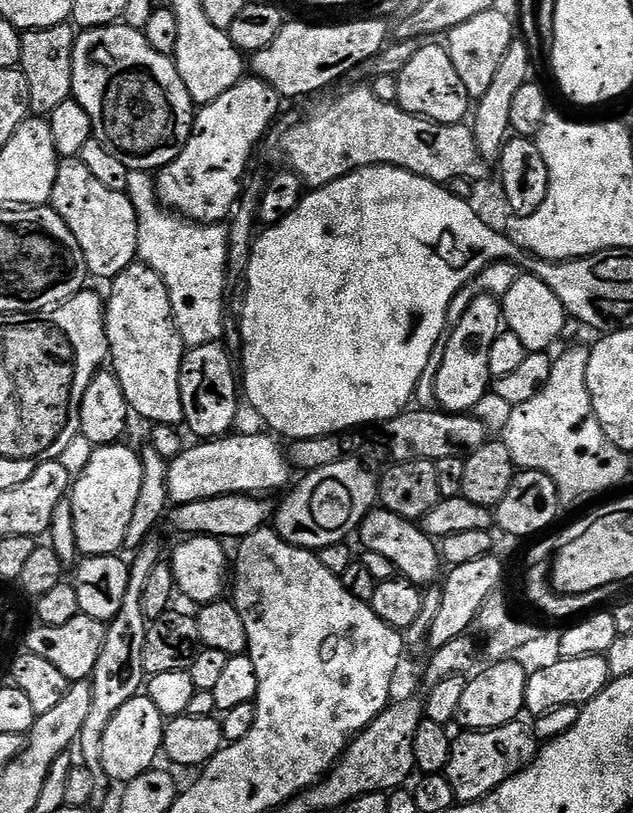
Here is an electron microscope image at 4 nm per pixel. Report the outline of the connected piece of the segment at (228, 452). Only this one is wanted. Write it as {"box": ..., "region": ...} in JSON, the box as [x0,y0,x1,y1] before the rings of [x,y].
{"box":[168,435,294,505],"region":[[[236,435],[196,442],[193,448],[192,445],[185,447],[178,458],[168,461],[168,498],[173,505],[202,502],[202,498],[218,498],[226,494],[264,496],[289,487],[288,479],[294,474],[294,468],[285,445],[280,445],[281,441],[275,435]]]}

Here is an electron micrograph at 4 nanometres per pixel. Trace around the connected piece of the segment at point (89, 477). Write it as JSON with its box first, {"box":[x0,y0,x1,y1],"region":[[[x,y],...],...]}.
{"box":[70,443,142,556],"region":[[[127,443],[101,444],[93,447],[90,466],[75,477],[70,489],[70,499],[74,510],[74,538],[78,538],[78,553],[85,556],[111,556],[124,548],[126,526],[134,518],[134,505],[138,503],[138,490],[142,490],[142,462],[137,449],[127,448]]]}

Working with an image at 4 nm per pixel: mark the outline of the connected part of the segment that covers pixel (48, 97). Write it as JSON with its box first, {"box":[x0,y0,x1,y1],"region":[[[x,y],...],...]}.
{"box":[19,23,77,117],"region":[[[71,23],[55,24],[49,28],[30,28],[21,31],[22,58],[19,68],[30,82],[30,106],[37,117],[51,116],[62,102],[73,99],[72,83],[74,82],[74,46],[77,29]]]}

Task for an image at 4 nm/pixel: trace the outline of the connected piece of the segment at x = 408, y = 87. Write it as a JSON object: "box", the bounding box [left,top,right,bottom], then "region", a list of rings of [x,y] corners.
{"box":[396,42,470,124],"region":[[[429,42],[421,43],[418,54],[406,62],[398,82],[398,98],[396,103],[400,109],[411,116],[420,116],[424,120],[433,120],[435,124],[463,124],[470,116],[470,97],[458,70],[454,70],[454,62],[450,62],[447,48]]]}

